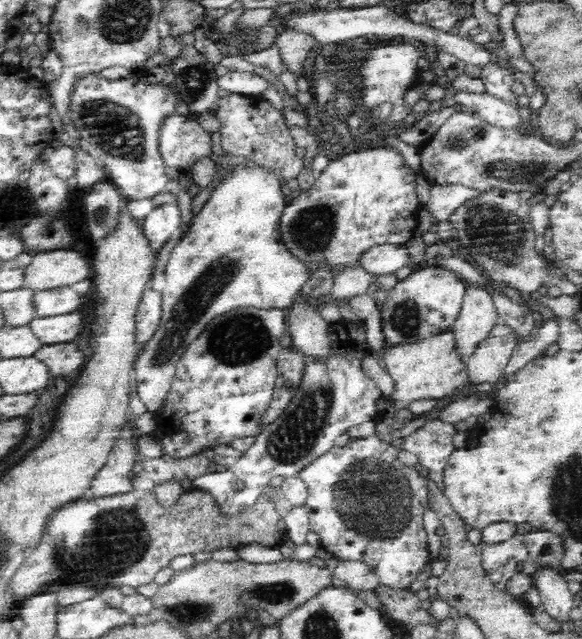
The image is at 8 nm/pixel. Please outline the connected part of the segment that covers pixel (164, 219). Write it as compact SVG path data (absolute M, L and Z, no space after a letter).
M177 203L156 206L143 223L144 233L150 241L152 250L158 252L170 240L170 236L178 230L181 223L181 211Z

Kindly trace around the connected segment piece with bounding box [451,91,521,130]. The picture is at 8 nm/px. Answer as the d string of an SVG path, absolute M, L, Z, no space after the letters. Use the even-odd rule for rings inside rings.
M456 91L453 93L451 103L480 116L485 123L506 130L517 129L521 122L518 109L503 100L498 100L486 91L486 94Z

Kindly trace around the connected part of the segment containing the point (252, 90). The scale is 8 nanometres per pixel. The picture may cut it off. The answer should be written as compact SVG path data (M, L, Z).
M229 71L218 78L218 88L228 93L260 96L264 90L272 88L272 82L265 80L254 71Z

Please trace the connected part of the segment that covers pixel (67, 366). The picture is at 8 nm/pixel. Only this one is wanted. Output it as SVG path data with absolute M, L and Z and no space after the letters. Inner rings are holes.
M73 341L43 344L34 356L42 359L42 362L48 365L52 376L77 375L87 360L87 356L80 350L80 346Z

